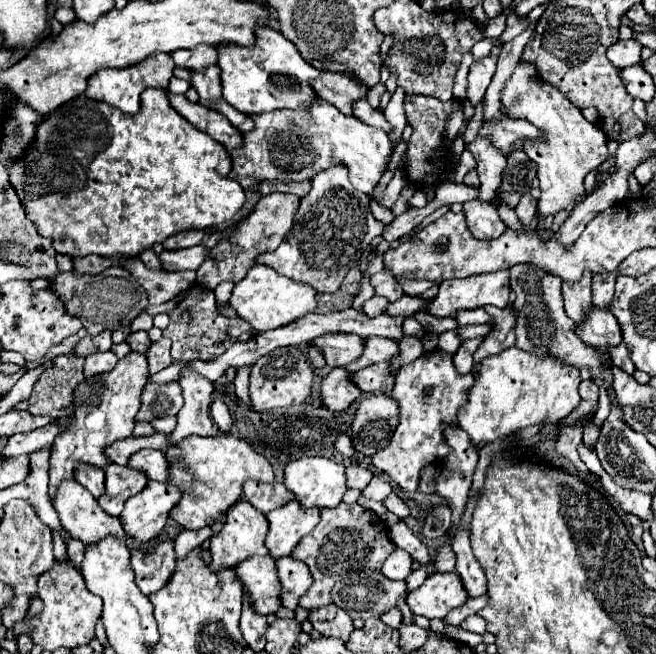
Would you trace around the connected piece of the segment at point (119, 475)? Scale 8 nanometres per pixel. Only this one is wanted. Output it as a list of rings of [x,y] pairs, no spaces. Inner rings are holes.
[[[109,465],[105,473],[107,473],[105,475],[105,497],[99,497],[97,501],[107,514],[118,517],[123,511],[127,497],[137,495],[147,485],[147,477],[145,473],[137,469],[121,467],[121,465]]]

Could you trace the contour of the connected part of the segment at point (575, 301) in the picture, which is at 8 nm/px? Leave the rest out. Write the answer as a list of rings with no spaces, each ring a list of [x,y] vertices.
[[[583,273],[583,277],[575,283],[563,281],[563,303],[565,303],[565,313],[571,317],[575,323],[583,321],[583,315],[587,309],[591,309],[591,273]]]

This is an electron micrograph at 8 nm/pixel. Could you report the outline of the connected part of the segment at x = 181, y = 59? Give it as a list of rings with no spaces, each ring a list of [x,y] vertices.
[[[197,45],[195,49],[189,49],[189,51],[175,51],[171,57],[175,65],[181,69],[201,71],[217,63],[217,49],[213,45]]]

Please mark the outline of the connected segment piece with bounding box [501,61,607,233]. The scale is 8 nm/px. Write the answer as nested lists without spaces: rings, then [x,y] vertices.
[[[519,61],[515,67],[515,73],[511,75],[511,81],[503,85],[503,95],[501,95],[501,109],[509,119],[523,119],[535,125],[543,137],[537,137],[535,141],[525,141],[523,151],[537,163],[539,173],[539,187],[541,187],[541,197],[537,201],[537,209],[541,215],[539,221],[539,233],[545,231],[543,221],[547,215],[555,215],[561,209],[567,209],[569,213],[575,207],[577,197],[585,197],[583,189],[583,179],[589,171],[597,171],[597,167],[607,159],[607,141],[603,131],[589,123],[581,111],[559,93],[551,83],[543,81],[537,73],[535,67],[529,63]]]

